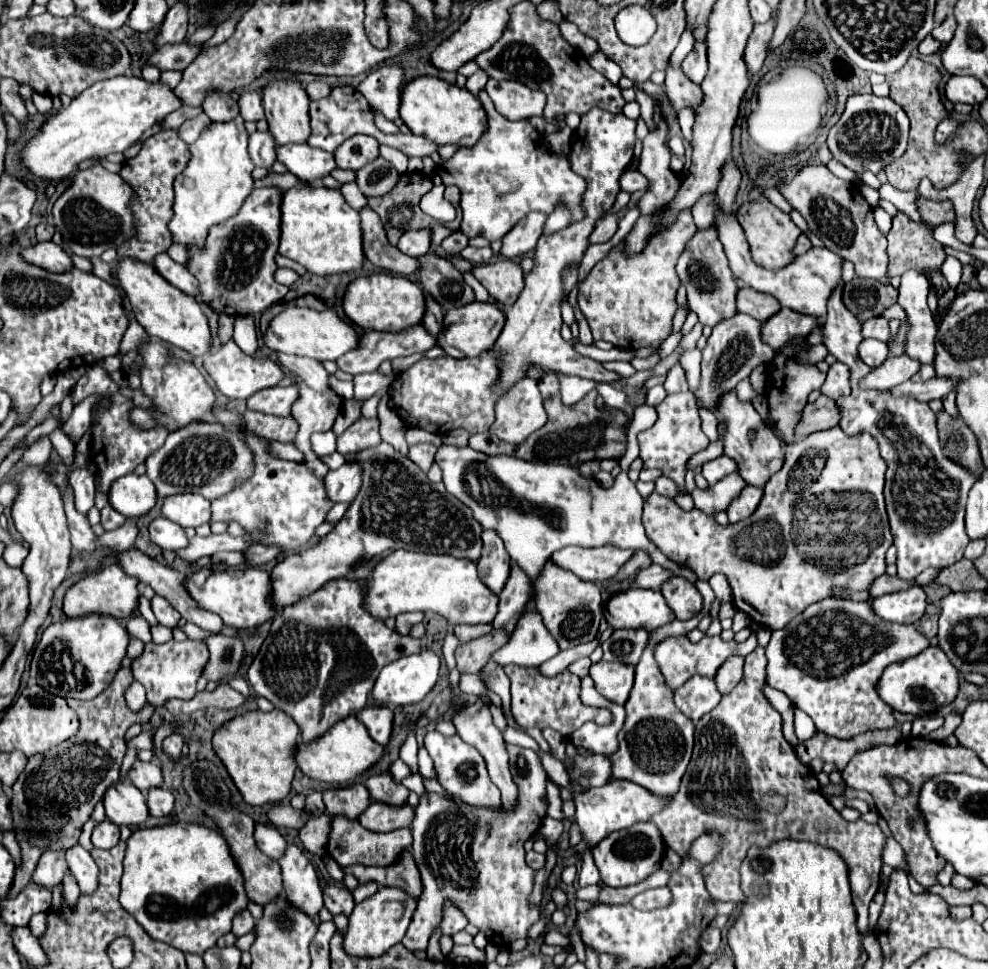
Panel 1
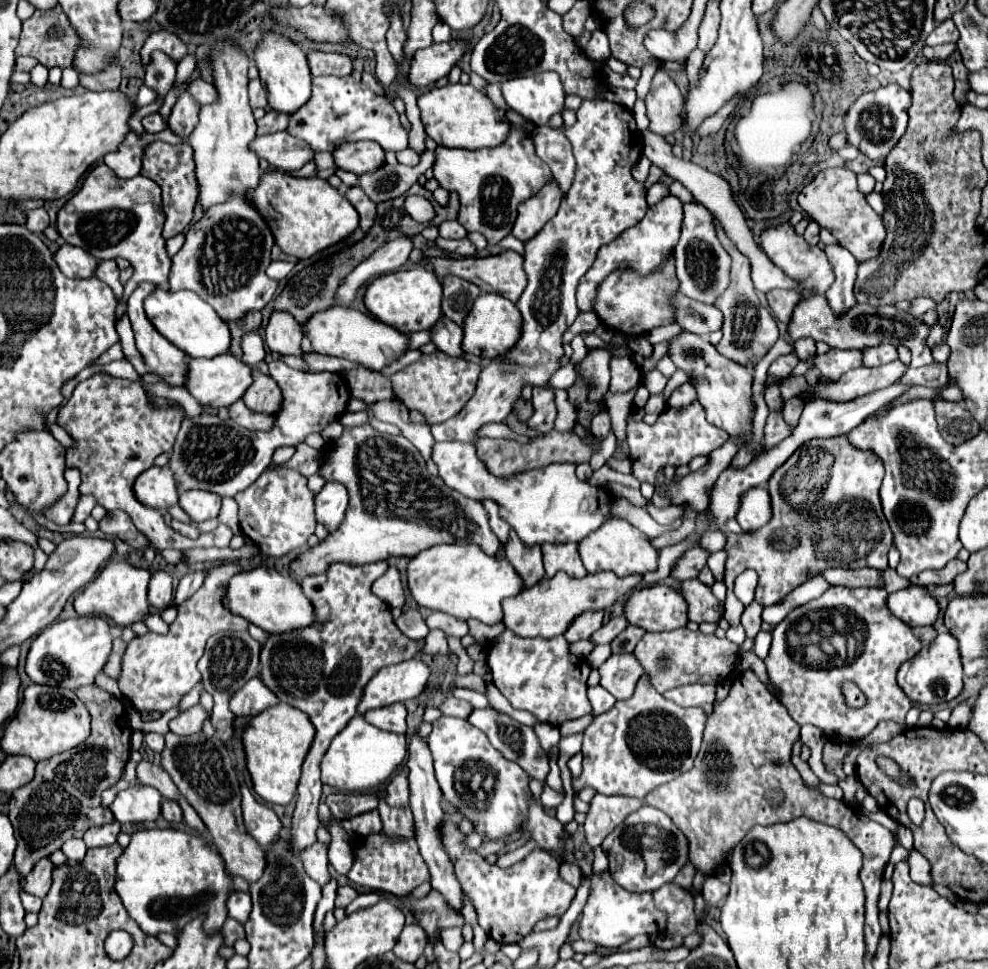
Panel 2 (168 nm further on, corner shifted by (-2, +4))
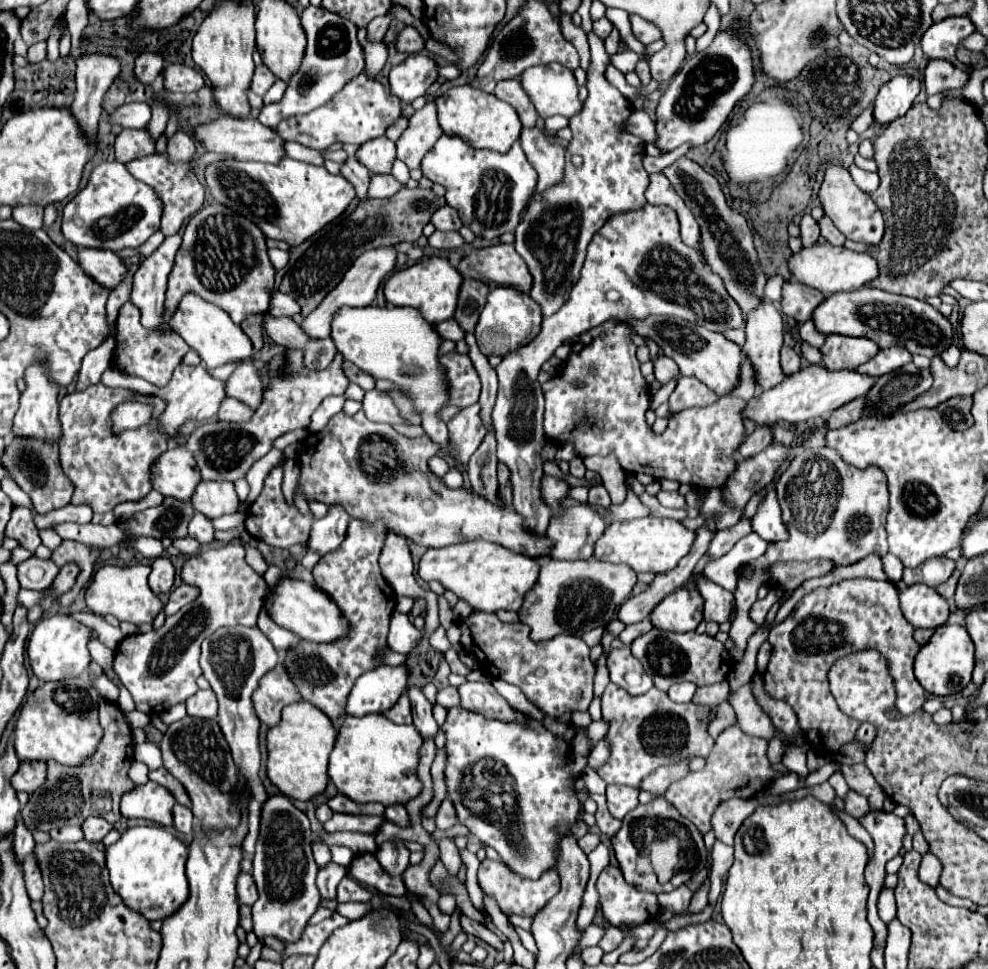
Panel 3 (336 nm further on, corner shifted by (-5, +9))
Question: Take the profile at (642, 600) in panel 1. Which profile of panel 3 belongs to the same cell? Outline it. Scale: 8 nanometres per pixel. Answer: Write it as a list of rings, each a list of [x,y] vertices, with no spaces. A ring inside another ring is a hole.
[[[681,588],[659,602],[651,612],[651,622],[659,630],[689,632],[703,620],[703,598],[697,590]]]

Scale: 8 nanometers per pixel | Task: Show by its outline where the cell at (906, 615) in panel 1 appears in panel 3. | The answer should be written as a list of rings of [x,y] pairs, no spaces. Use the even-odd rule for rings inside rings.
[[[915,584],[901,590],[899,600],[903,616],[915,628],[937,628],[949,618],[947,602],[925,584]]]

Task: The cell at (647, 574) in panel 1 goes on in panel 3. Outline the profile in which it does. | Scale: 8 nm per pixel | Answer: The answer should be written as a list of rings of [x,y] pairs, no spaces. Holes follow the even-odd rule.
[[[741,518],[735,526],[717,532],[717,536],[711,540],[709,554],[713,558],[721,558],[723,554],[727,554],[747,534],[751,534],[751,518]]]

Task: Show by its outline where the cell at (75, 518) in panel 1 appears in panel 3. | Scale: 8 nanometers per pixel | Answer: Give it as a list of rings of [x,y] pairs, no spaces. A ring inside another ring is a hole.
[[[11,438],[7,448],[1,454],[1,466],[5,468],[7,476],[15,480],[15,484],[29,494],[33,508],[37,514],[45,514],[55,508],[63,508],[71,502],[73,496],[73,484],[63,474],[63,468],[59,466],[59,446],[51,446],[51,442],[19,442],[19,438]]]

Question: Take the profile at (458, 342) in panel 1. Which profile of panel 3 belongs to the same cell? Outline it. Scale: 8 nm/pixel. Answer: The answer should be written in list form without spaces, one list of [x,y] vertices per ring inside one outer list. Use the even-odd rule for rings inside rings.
[[[505,286],[491,288],[487,296],[487,306],[481,312],[479,324],[475,328],[479,350],[483,350],[485,356],[493,356],[493,354],[507,356],[509,352],[529,344],[535,338],[535,334],[539,334],[541,320],[543,320],[543,314],[539,310],[539,304],[531,300],[529,294],[523,294],[515,288],[505,288]]]

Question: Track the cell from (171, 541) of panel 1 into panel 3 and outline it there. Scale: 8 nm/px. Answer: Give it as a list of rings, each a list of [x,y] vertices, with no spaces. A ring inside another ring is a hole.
[[[195,512],[193,520],[189,524],[189,536],[201,544],[211,544],[215,540],[215,528],[207,516]]]

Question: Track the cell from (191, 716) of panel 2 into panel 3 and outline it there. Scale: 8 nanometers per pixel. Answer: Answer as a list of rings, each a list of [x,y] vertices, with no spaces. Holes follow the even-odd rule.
[[[199,690],[187,700],[187,714],[197,718],[217,718],[217,698],[213,690]]]

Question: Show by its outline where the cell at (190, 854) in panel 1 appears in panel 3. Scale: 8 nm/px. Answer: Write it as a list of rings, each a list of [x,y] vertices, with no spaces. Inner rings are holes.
[[[153,826],[129,828],[115,844],[107,846],[105,858],[107,858],[107,870],[109,870],[109,878],[111,878],[113,890],[123,898],[127,908],[139,912],[149,922],[163,920],[163,918],[171,916],[187,900],[187,878],[185,878],[187,846],[179,838],[169,834],[167,830],[153,828]]]

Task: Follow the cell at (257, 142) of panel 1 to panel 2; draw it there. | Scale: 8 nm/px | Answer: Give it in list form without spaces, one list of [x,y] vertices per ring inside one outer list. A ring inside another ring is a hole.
[[[268,111],[262,119],[256,121],[256,135],[268,135],[276,131],[284,131],[288,127],[288,115],[280,115],[276,111]]]

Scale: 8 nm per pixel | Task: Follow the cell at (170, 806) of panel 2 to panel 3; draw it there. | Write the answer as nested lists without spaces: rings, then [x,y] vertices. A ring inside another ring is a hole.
[[[175,804],[173,808],[173,818],[175,818],[175,828],[181,832],[181,834],[191,834],[193,832],[193,812],[185,806],[179,806]]]

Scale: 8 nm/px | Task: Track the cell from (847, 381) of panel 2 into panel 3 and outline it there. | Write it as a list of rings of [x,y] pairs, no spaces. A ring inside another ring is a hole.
[[[807,366],[801,368],[797,374],[787,376],[779,386],[761,392],[759,396],[751,398],[747,406],[741,410],[741,416],[755,422],[755,426],[775,426],[777,422],[785,420],[791,424],[831,416],[831,410],[865,396],[867,390],[875,384],[875,378],[867,374],[859,374],[855,370],[829,370],[825,366]]]

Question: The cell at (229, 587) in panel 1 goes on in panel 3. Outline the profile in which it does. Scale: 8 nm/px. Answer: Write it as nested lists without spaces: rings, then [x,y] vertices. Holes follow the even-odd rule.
[[[281,578],[277,590],[273,594],[267,594],[265,598],[265,606],[271,614],[271,618],[283,626],[285,630],[291,630],[293,634],[297,634],[303,640],[311,640],[311,642],[335,642],[343,636],[347,636],[347,622],[341,616],[339,606],[335,606],[335,602],[323,594],[319,588],[303,582],[303,580],[295,580],[295,578]]]

